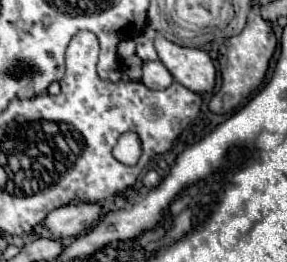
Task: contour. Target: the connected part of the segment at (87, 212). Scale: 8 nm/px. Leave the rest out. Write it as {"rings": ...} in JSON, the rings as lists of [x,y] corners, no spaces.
{"rings":[[[76,201],[48,213],[44,225],[48,231],[52,231],[56,239],[68,239],[96,225],[100,217],[102,217],[102,207],[98,203]]]}

